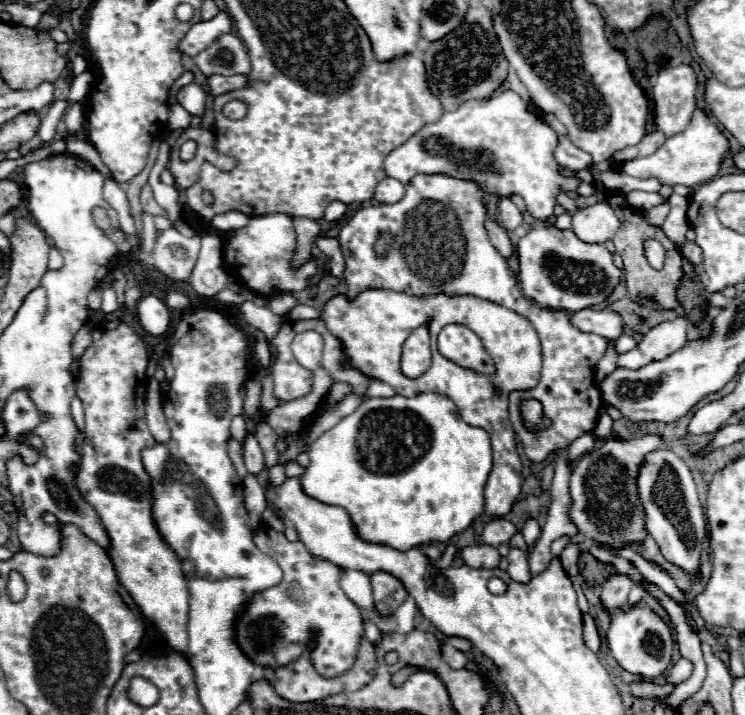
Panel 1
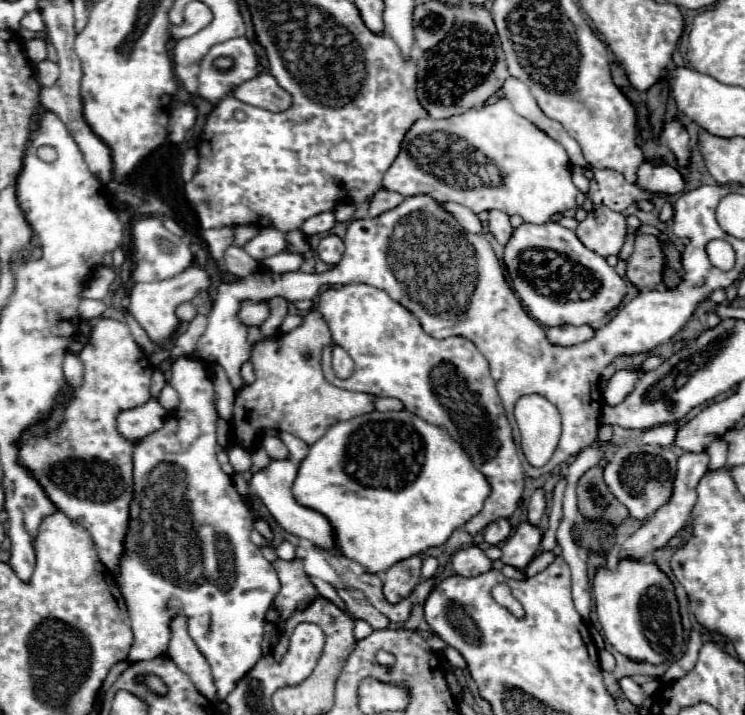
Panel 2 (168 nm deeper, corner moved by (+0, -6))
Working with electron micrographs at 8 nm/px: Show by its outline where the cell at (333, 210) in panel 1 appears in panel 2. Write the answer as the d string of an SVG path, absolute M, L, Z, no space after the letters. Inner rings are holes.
M322 212L322 214L316 214L312 218L308 218L304 224L302 224L302 232L312 236L312 234L322 234L322 232L328 232L332 226L336 224L336 218L332 212Z

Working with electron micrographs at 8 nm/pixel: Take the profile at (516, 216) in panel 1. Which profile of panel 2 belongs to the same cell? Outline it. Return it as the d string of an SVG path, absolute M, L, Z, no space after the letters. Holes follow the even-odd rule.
M490 210L490 216L488 216L488 232L500 242L500 244L506 244L510 240L510 234L512 234L512 226L510 226L510 216L500 212L500 210Z

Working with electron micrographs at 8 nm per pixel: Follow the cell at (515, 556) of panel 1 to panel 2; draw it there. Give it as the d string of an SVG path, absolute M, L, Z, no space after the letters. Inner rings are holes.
M528 520L522 522L516 532L502 544L502 562L510 564L518 570L526 568L528 562L538 554L542 540L542 528L530 524Z

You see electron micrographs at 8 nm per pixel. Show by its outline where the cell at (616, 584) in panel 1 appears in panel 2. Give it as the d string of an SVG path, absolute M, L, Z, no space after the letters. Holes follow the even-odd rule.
M702 452L702 454L682 454L678 458L678 464L676 464L676 476L674 476L674 482L672 482L672 494L670 498L620 546L620 552L618 552L618 558L650 558L654 554L654 550L662 544L666 544L690 518L690 510L694 508L694 502L696 502L696 484L700 482L702 474L706 474L708 470L708 454Z

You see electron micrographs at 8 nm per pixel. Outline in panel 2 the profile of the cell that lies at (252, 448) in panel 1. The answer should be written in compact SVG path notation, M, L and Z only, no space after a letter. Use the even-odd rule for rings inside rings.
M232 446L228 450L228 462L232 464L232 468L236 472L248 472L250 466L252 466L252 458L250 458L250 452L248 450L242 450L240 446Z

